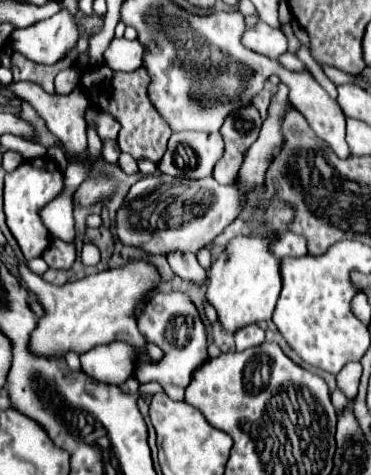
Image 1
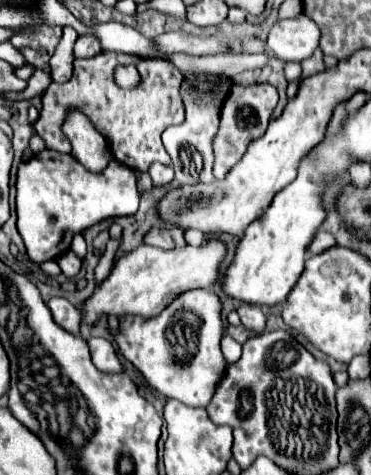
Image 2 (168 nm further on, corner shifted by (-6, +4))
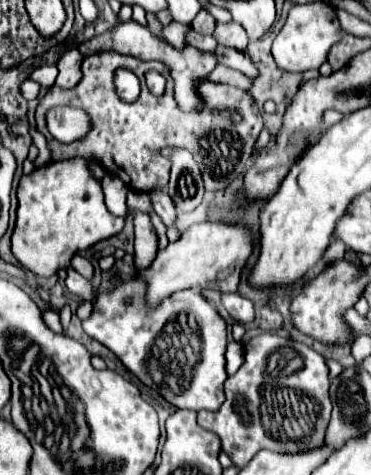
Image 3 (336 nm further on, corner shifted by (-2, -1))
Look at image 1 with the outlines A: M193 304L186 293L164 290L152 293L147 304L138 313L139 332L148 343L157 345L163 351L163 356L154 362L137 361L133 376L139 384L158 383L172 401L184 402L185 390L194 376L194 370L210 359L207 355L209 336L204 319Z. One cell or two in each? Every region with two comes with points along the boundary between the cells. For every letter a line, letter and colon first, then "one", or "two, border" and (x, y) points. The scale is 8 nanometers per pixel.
A: one

